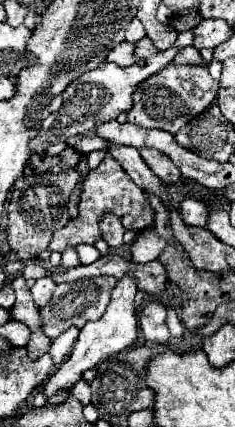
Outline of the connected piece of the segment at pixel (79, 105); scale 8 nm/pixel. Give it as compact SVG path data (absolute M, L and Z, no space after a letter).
M186 30L186 32L180 32L178 34L174 46L170 50L164 50L164 52L156 52L154 56L150 56L144 64L132 64L132 66L118 66L114 62L108 62L100 68L96 68L94 72L86 72L84 76L76 78L68 88L66 92L62 94L64 98L64 104L60 108L60 112L54 114L54 128L52 130L40 130L40 134L30 142L30 148L32 152L36 154L44 154L44 146L50 144L50 142L62 142L62 140L68 140L70 136L76 136L76 134L88 134L90 130L94 130L98 124L104 124L104 122L112 122L118 118L118 114L122 112L128 112L132 108L132 94L136 90L136 86L146 80L148 76L154 76L156 72L160 72L162 68L166 68L174 56L186 48L186 46L192 46L192 30Z

